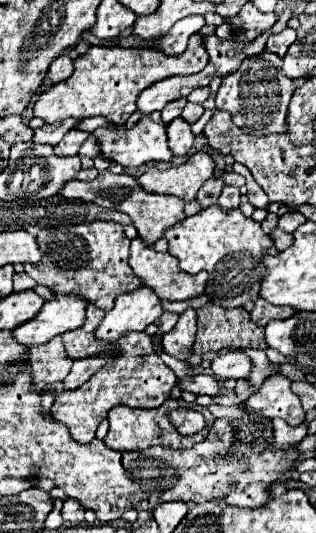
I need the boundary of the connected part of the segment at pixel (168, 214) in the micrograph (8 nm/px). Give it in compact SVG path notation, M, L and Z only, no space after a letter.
M109 169L103 171L97 179L93 181L67 181L63 185L63 189L59 191L61 197L65 199L77 199L77 201L83 201L83 203L95 203L99 207L109 207L109 209L117 209L117 211L123 211L127 215L131 215L137 231L139 231L139 237L143 241L147 241L149 245L153 245L157 239L163 237L163 233L169 229L169 227L175 227L177 223L181 223L185 219L185 213L183 213L183 203L181 199L173 199L169 195L145 195L145 191L137 191L137 179L131 177L131 175L115 175L111 173Z

